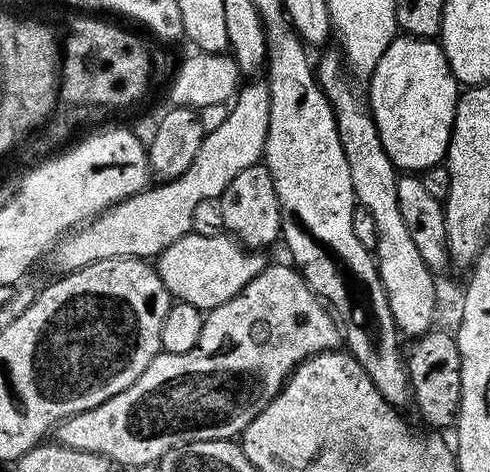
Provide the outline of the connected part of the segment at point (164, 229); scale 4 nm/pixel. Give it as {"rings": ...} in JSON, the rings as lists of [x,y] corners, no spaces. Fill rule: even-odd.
{"rings":[[[245,82],[231,104],[232,112],[213,131],[211,128],[205,134],[198,157],[194,157],[190,169],[176,179],[156,185],[160,187],[149,186],[137,195],[114,204],[95,219],[65,235],[50,255],[57,272],[76,271],[99,259],[139,257],[148,261],[174,245],[174,241],[183,235],[189,234],[193,230],[192,218],[196,210],[207,199],[219,200],[234,177],[242,173],[242,169],[255,167],[263,160],[266,133],[270,125],[270,99],[267,82]]]}

